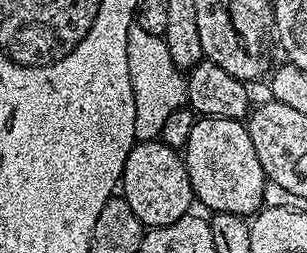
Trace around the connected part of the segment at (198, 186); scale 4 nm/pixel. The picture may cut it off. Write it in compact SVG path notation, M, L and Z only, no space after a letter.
M223 116L195 119L192 134L188 134L184 159L195 201L210 208L211 213L227 212L250 218L263 207L268 181L243 121Z

